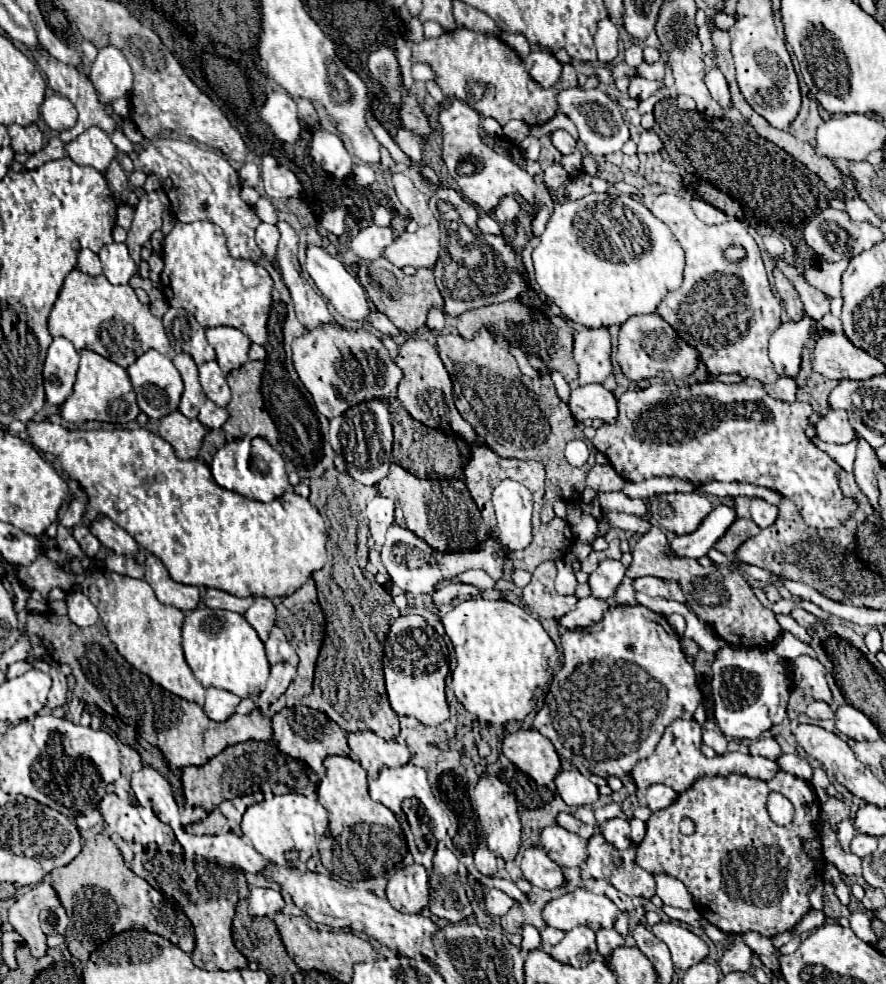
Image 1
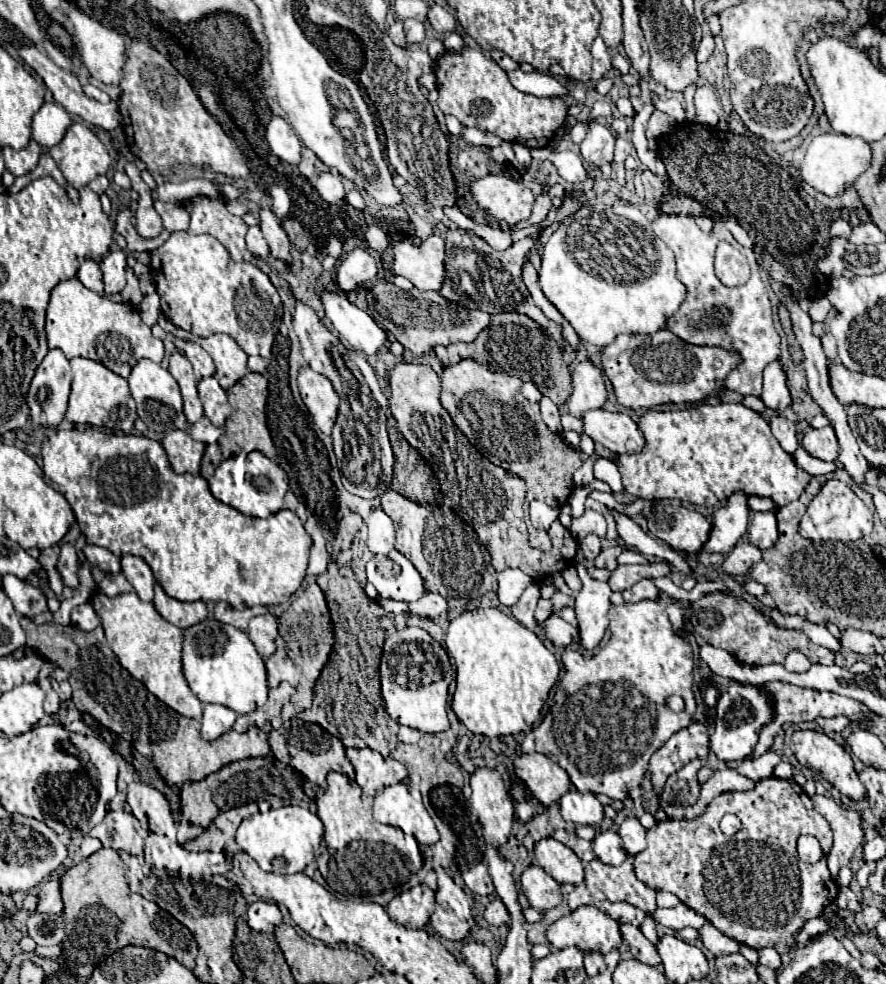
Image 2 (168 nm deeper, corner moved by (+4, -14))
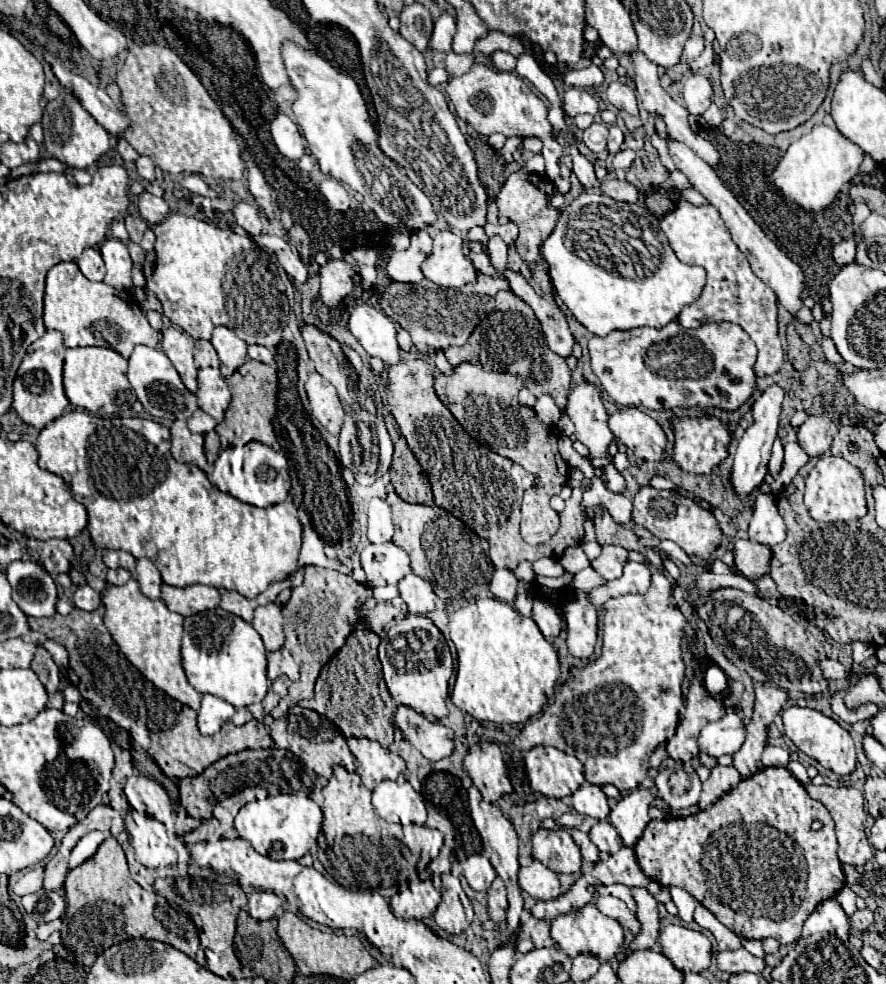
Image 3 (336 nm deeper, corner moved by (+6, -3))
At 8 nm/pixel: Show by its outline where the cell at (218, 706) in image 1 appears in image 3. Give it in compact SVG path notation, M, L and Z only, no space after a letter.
M203 695L197 725L203 735L215 735L223 723L227 723L233 717L235 709L227 701L215 697L215 695Z

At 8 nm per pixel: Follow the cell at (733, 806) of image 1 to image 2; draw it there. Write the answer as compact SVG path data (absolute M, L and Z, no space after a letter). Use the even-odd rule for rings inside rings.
M765 778L749 792L725 792L711 800L705 812L691 820L663 820L647 830L647 848L635 856L635 876L655 890L667 890L675 894L685 906L705 916L721 934L745 944L749 948L771 946L779 954L791 950L793 936L805 924L805 920L821 916L823 908L837 896L837 884L831 880L825 856L817 864L801 862L797 856L797 838L801 834L815 836L829 852L833 846L833 834L821 814L815 812L805 790L793 780ZM725 814L735 814L741 820L741 830L733 836L725 836L719 822Z

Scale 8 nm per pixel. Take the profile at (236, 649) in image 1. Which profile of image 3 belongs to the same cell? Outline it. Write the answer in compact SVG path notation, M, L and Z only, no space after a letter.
M221 607L185 619L181 655L187 679L199 693L221 697L237 709L261 701L269 689L267 649L261 635L251 623L245 623L241 617Z

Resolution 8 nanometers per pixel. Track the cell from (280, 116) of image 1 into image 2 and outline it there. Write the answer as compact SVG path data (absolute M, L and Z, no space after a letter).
M273 116L267 126L265 138L275 156L279 156L287 164L299 164L301 140L297 138L295 130L289 126L289 122L285 118Z

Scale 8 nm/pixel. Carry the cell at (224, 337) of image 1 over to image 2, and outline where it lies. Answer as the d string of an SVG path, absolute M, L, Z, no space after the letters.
M213 334L209 338L197 338L201 348L213 358L217 368L217 380L223 390L241 380L247 370L247 354L227 334Z

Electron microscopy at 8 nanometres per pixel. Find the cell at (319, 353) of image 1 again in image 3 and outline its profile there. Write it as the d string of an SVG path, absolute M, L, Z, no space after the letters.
M313 371L309 375L309 381L305 383L305 389L313 415L331 435L339 435L345 415L335 387L331 387L331 383L327 383L317 371Z

